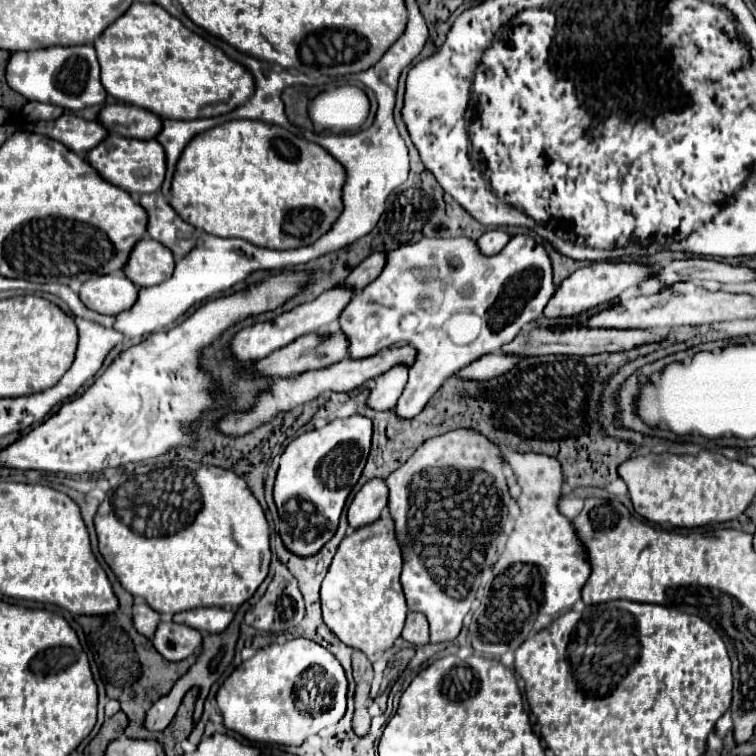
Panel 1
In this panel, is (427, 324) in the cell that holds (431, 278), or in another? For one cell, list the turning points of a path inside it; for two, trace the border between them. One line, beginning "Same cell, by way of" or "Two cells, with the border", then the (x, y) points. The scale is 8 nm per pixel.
Same cell, by way of (438, 301)

